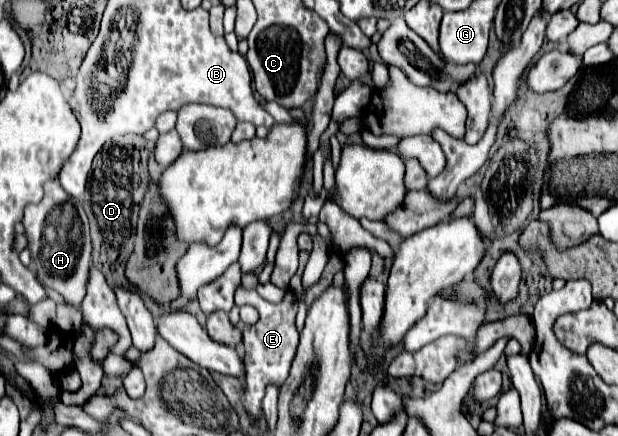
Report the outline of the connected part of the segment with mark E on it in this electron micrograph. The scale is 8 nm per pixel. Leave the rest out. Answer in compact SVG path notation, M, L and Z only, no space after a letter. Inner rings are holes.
M239 285L235 291L235 305L253 305L259 311L259 321L255 325L243 327L243 343L245 343L245 393L243 405L253 419L261 415L261 401L265 397L267 385L281 385L287 375L291 361L295 357L295 349L299 343L299 331L295 327L297 315L297 299L291 291L285 293L281 303L265 301L255 289L245 289Z

